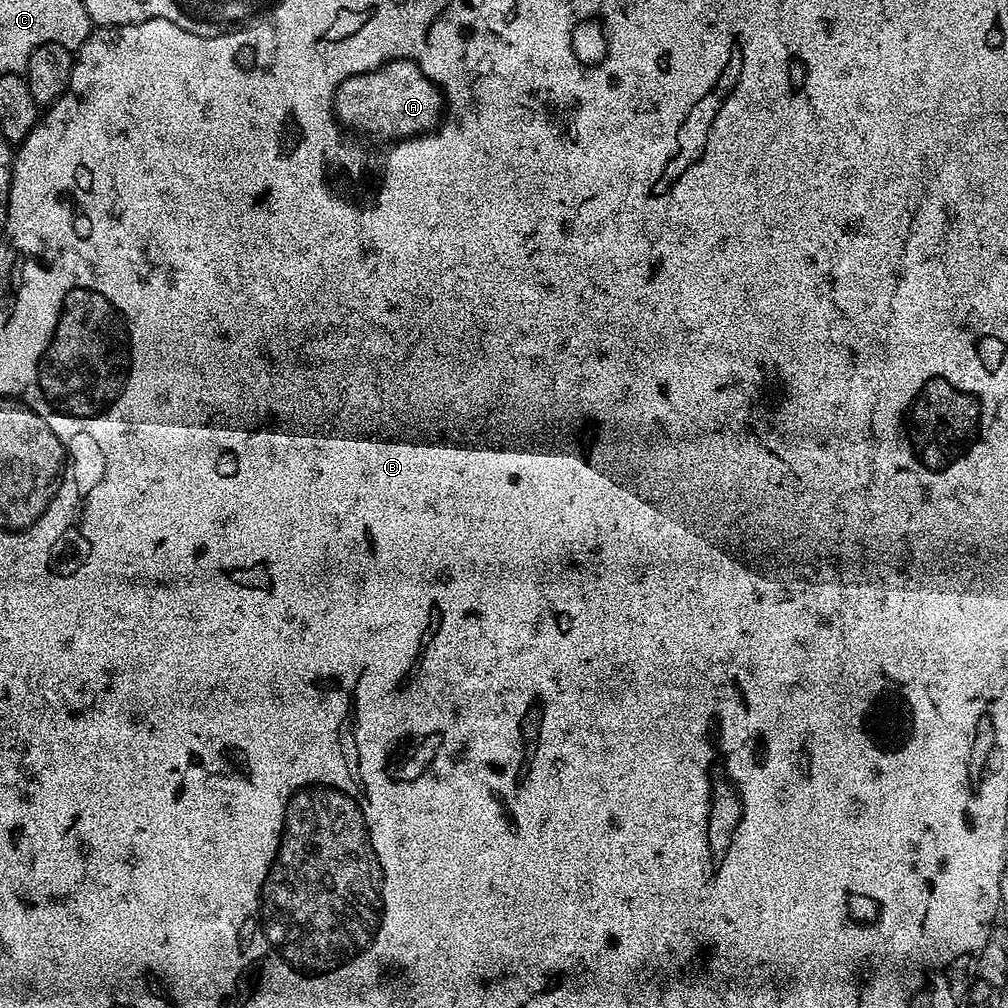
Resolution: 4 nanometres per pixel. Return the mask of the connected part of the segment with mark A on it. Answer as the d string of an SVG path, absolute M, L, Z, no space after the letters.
M393 58L373 72L359 72L358 75L343 80L336 92L334 111L337 121L345 129L364 128L364 132L376 132L376 136L404 136L404 132L428 128L428 124L436 120L436 108L440 108L440 100L436 100L436 95L439 93L441 89L426 78L426 74L422 74L414 61Z

